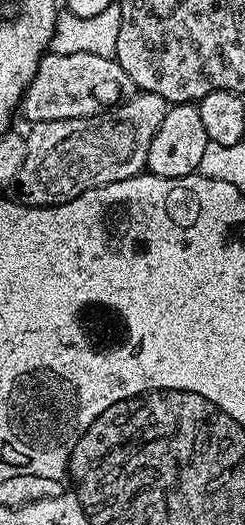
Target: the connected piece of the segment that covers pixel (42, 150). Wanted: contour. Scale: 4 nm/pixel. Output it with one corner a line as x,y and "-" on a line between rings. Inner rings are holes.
139,91
136,92
135,96
126,98
122,105
117,105
114,109
108,109
106,113
96,113
94,117
86,117
85,119
53,119
52,121
34,122
34,124
30,126
31,130
25,133
27,150
25,151
25,159
21,163
21,169
17,178
17,186
19,185
19,193
17,193
18,200
22,201
24,205
33,205
36,209
43,209
47,205
69,203
73,199
77,199
77,195
81,195
93,187
105,187
109,183
121,183
121,179
136,177
136,175
146,170
149,143
153,143
153,135
157,135
157,131
165,119
168,108
169,102
161,99
161,95

